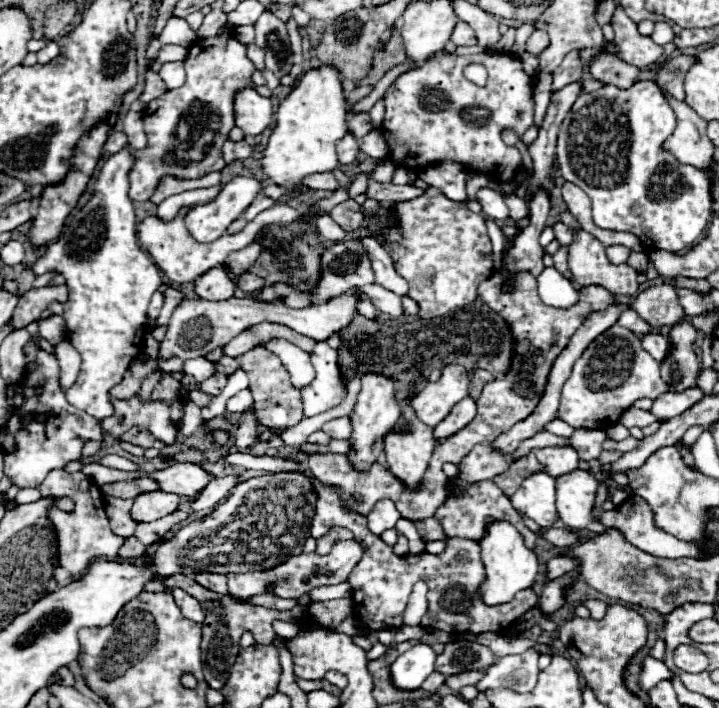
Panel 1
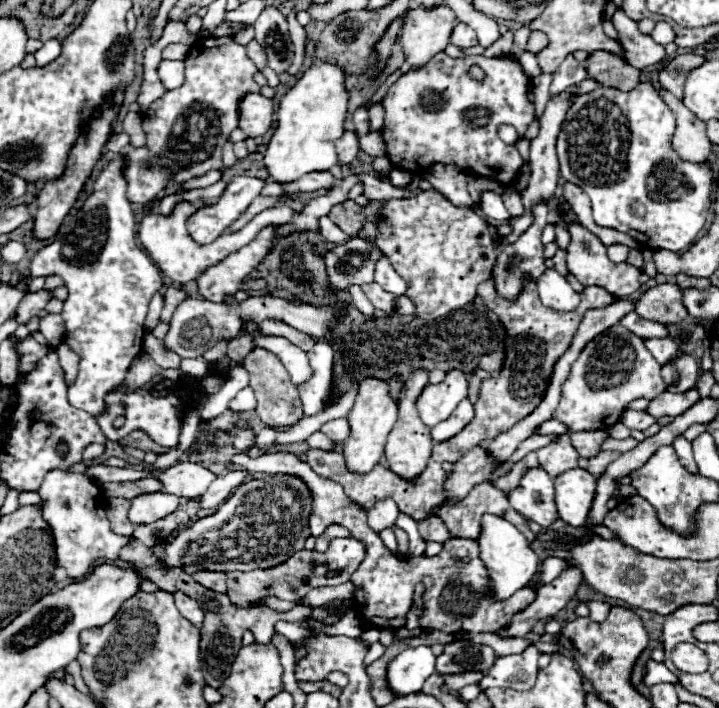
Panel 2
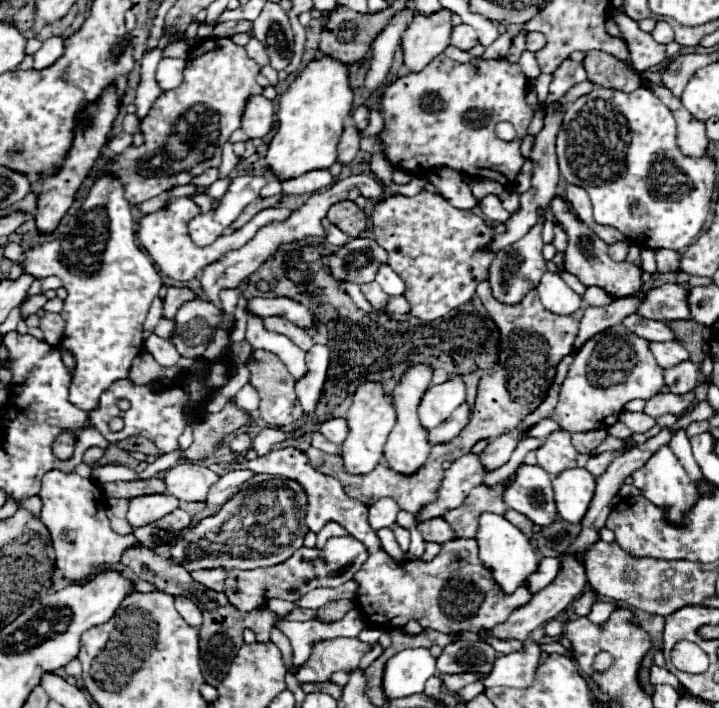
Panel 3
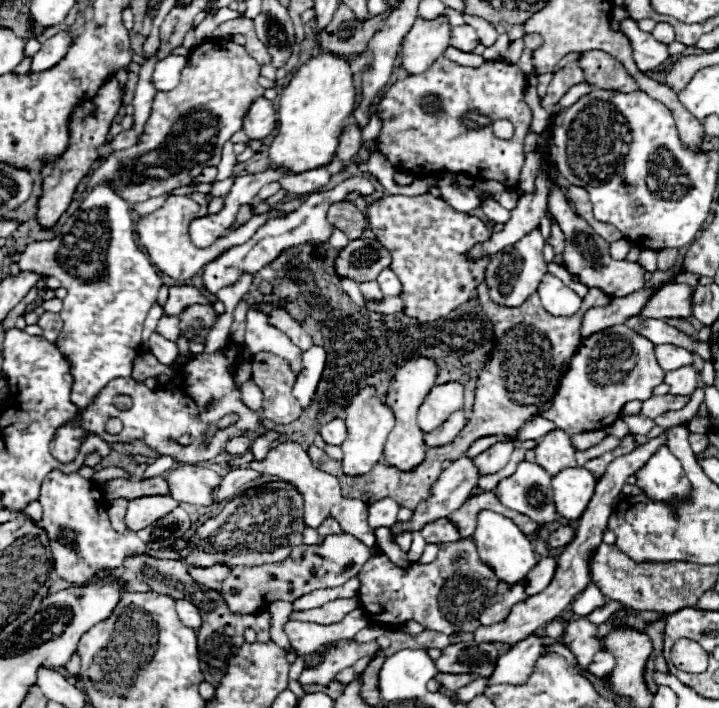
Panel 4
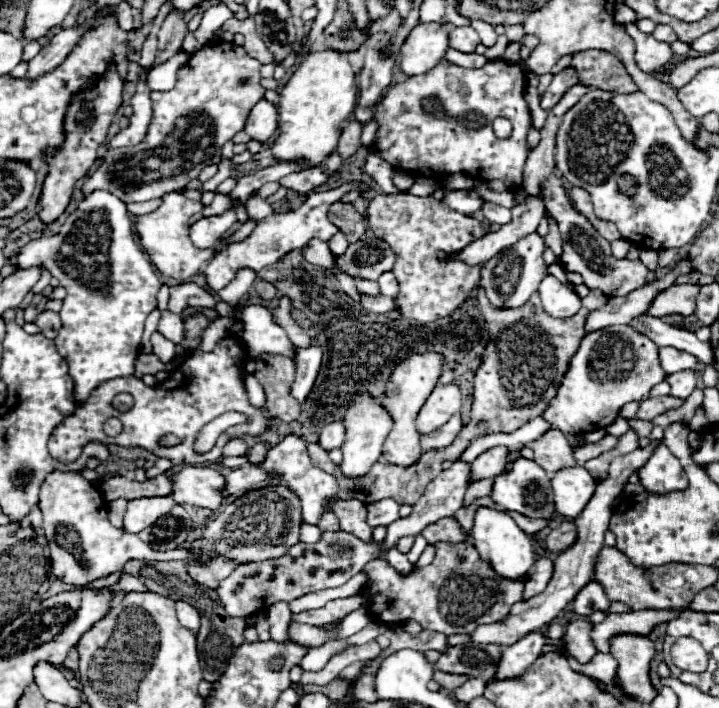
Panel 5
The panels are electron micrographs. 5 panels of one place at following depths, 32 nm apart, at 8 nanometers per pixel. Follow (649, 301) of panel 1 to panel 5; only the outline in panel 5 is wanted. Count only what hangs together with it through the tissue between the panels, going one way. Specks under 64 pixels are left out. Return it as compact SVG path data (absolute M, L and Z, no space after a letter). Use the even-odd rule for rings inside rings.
M674 284L654 298L646 314L650 316L666 316L666 314L690 316L696 310L698 294L700 294L700 286L696 284L680 284L680 286Z

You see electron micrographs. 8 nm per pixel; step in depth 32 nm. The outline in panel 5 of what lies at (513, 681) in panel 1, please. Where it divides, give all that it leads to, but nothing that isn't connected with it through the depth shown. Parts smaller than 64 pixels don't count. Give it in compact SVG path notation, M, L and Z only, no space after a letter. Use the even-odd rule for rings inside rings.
M532 630L532 634L526 634L520 638L520 642L514 642L512 646L504 648L504 658L500 660L496 680L504 678L516 678L520 676L538 656L542 656L546 646L546 634L542 630Z

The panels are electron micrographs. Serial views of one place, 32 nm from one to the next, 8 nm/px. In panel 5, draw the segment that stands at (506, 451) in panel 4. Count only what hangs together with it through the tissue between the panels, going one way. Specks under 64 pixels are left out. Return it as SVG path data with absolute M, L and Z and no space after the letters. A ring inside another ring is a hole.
M496 446L484 454L480 454L472 466L470 466L470 480L478 482L484 478L492 478L498 472L502 472L502 468L508 462L508 448L504 446Z

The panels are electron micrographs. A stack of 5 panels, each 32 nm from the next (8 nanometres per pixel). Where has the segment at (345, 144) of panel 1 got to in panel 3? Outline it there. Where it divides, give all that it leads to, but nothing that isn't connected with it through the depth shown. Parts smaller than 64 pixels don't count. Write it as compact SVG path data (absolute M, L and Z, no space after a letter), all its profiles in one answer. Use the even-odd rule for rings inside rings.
M348 126L338 142L338 160L342 164L354 160L354 156L360 150L360 132L354 126Z

